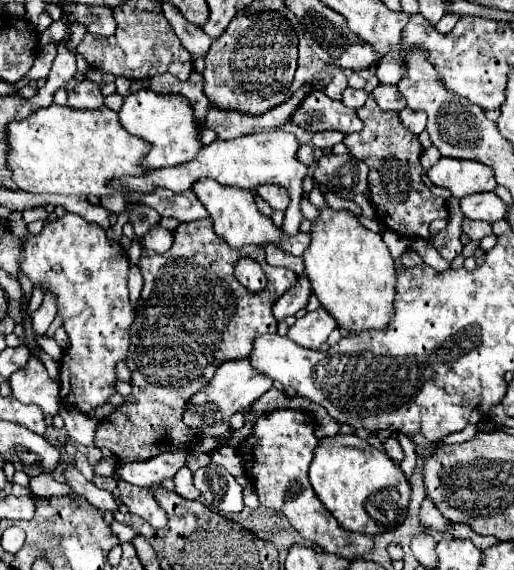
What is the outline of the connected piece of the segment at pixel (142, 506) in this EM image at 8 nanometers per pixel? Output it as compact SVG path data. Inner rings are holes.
M120 480L118 490L120 490L122 502L128 506L130 512L138 514L154 528L166 526L166 522L168 522L166 514L160 510L160 506L156 504L156 500L148 488L138 488L138 486L132 486L132 484L126 484Z

